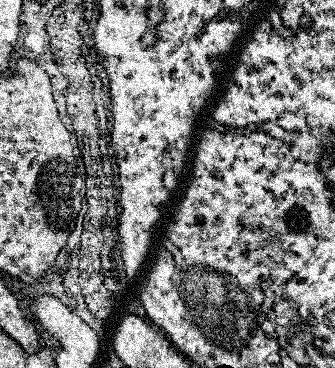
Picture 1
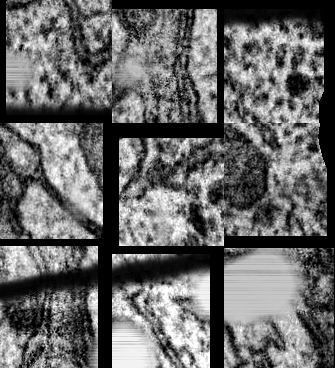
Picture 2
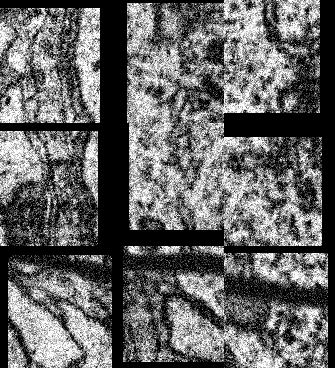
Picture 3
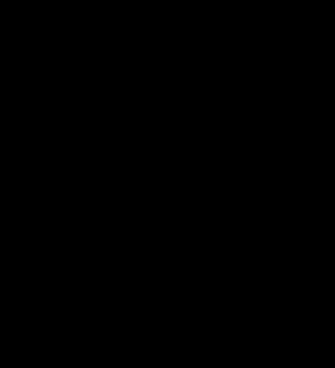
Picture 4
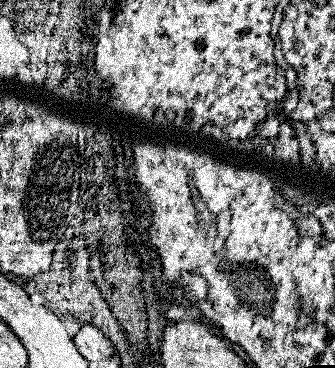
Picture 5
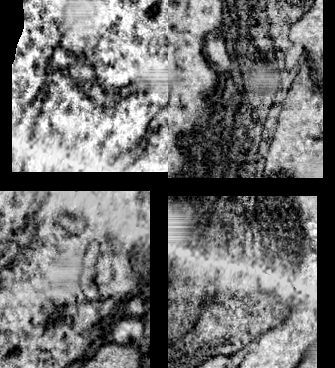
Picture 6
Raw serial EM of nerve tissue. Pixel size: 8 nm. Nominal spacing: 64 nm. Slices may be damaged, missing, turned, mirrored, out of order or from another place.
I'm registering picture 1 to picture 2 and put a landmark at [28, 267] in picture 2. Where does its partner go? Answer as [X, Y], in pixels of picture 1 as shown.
[61, 133]

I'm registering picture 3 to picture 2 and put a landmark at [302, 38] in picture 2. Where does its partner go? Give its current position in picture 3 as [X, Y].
[301, 215]

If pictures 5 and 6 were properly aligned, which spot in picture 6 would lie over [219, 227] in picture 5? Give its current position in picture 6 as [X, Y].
[94, 251]

